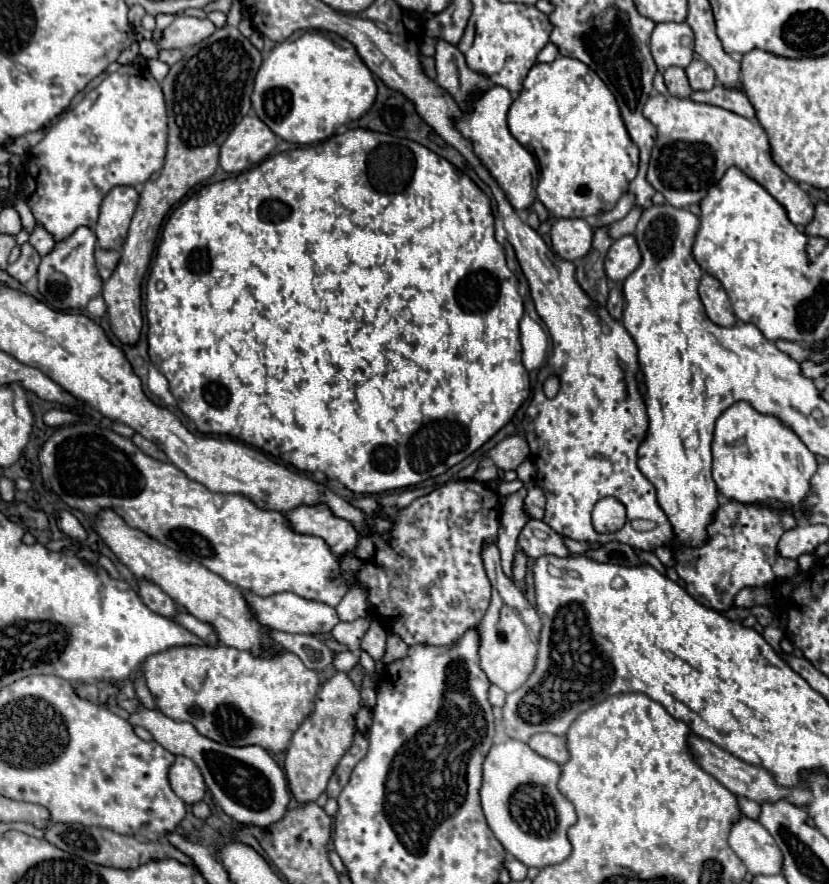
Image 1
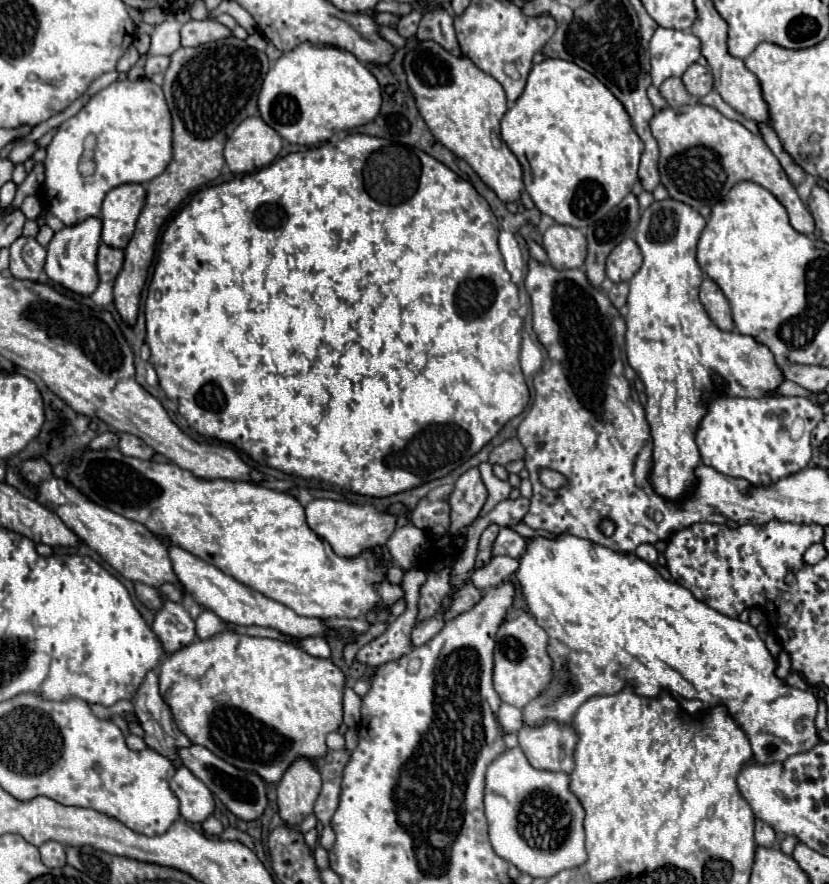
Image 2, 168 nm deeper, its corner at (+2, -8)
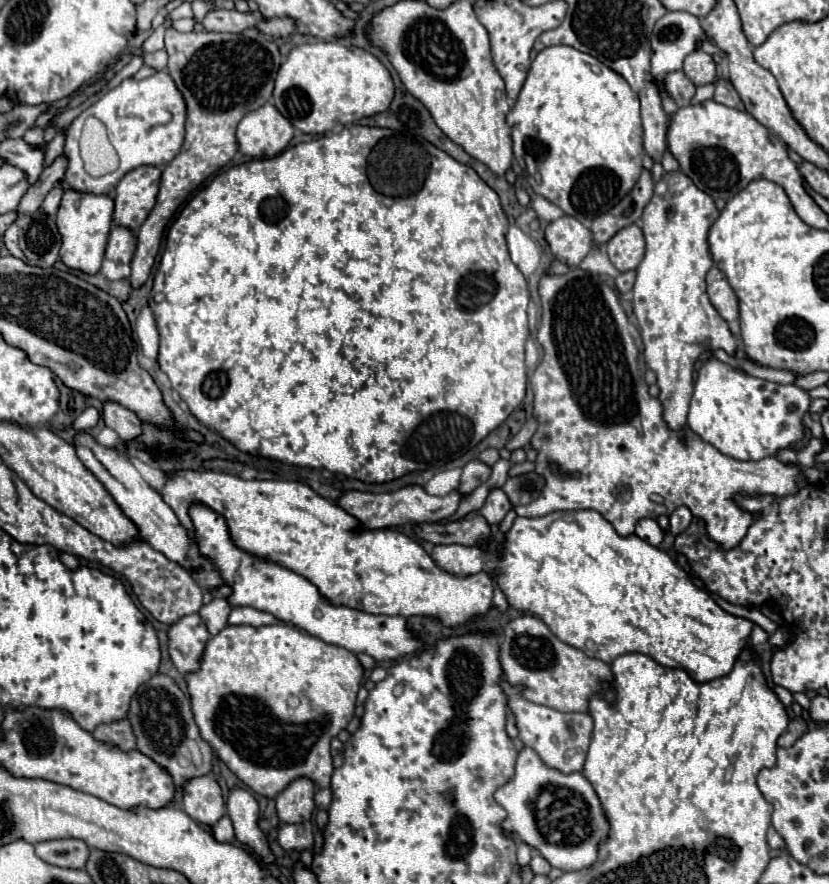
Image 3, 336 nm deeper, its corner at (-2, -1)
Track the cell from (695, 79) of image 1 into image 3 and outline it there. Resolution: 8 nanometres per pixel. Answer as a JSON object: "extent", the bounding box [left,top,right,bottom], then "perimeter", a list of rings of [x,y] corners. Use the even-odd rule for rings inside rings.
{"extent":[683,49,715,85],"perimeter":[[[697,49],[693,53],[689,53],[685,57],[683,63],[683,73],[695,83],[695,85],[707,85],[713,83],[715,79],[715,61],[711,55],[707,55],[705,51]]]}

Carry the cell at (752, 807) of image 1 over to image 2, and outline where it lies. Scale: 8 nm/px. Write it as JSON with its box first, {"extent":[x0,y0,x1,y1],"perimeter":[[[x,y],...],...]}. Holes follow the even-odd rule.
{"extent":[755,820,777,846],"perimeter":[[[755,820],[755,842],[759,846],[773,846],[777,840],[773,828],[769,828],[769,824],[765,824],[763,820]]]}

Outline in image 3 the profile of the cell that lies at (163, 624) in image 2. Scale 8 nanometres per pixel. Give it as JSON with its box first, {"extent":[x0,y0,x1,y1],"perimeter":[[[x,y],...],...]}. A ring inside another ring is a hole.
{"extent":[169,613,209,675],"perimeter":[[[197,613],[187,615],[169,627],[169,655],[179,673],[189,675],[199,671],[209,637],[207,627]]]}

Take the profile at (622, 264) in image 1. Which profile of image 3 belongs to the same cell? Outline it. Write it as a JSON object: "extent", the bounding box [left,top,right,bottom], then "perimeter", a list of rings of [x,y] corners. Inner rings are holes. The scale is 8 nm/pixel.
{"extent":[605,225,645,271],"perimeter":[[[629,225],[621,231],[617,231],[605,245],[605,253],[609,261],[619,271],[631,271],[637,269],[645,255],[645,237],[641,227]]]}

